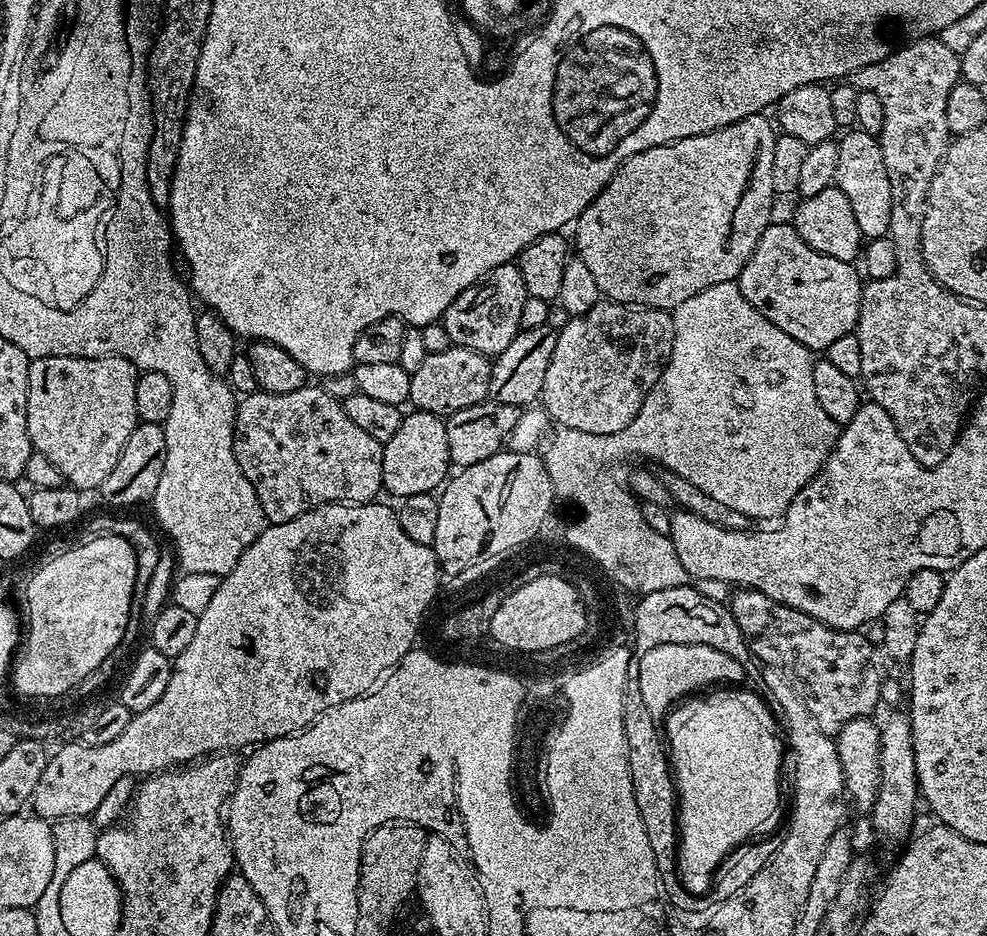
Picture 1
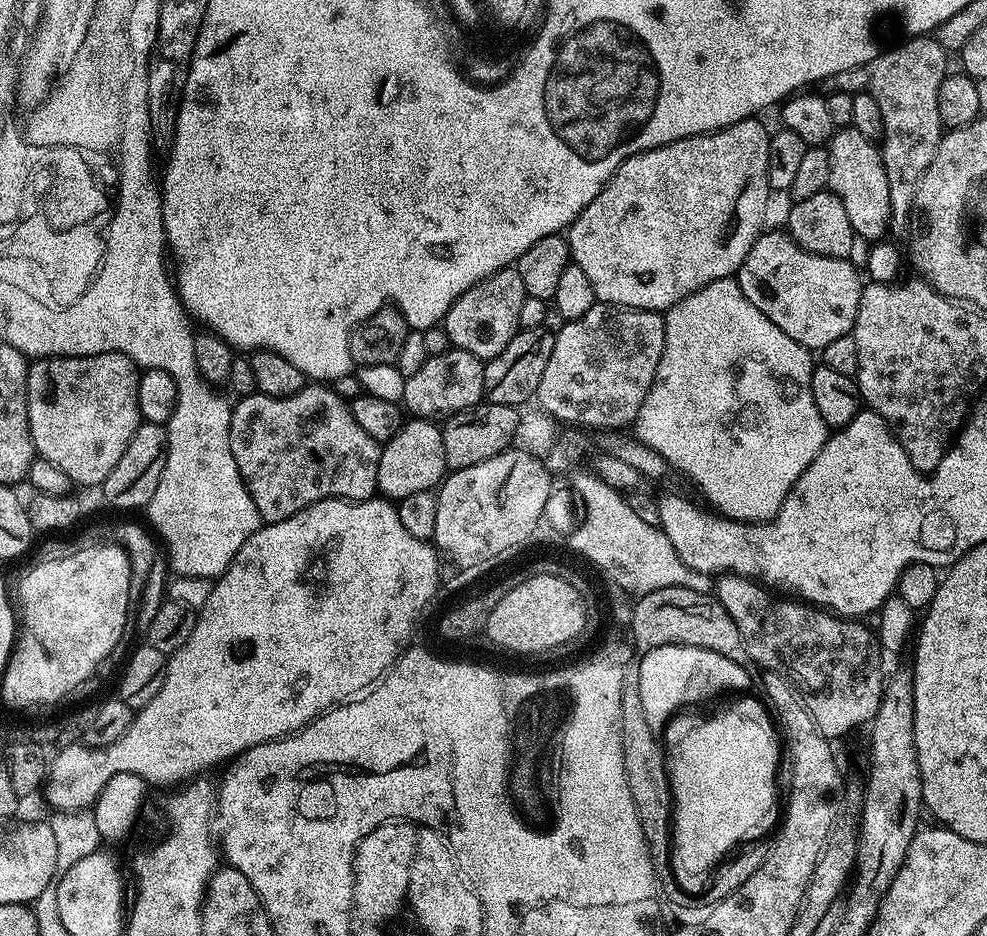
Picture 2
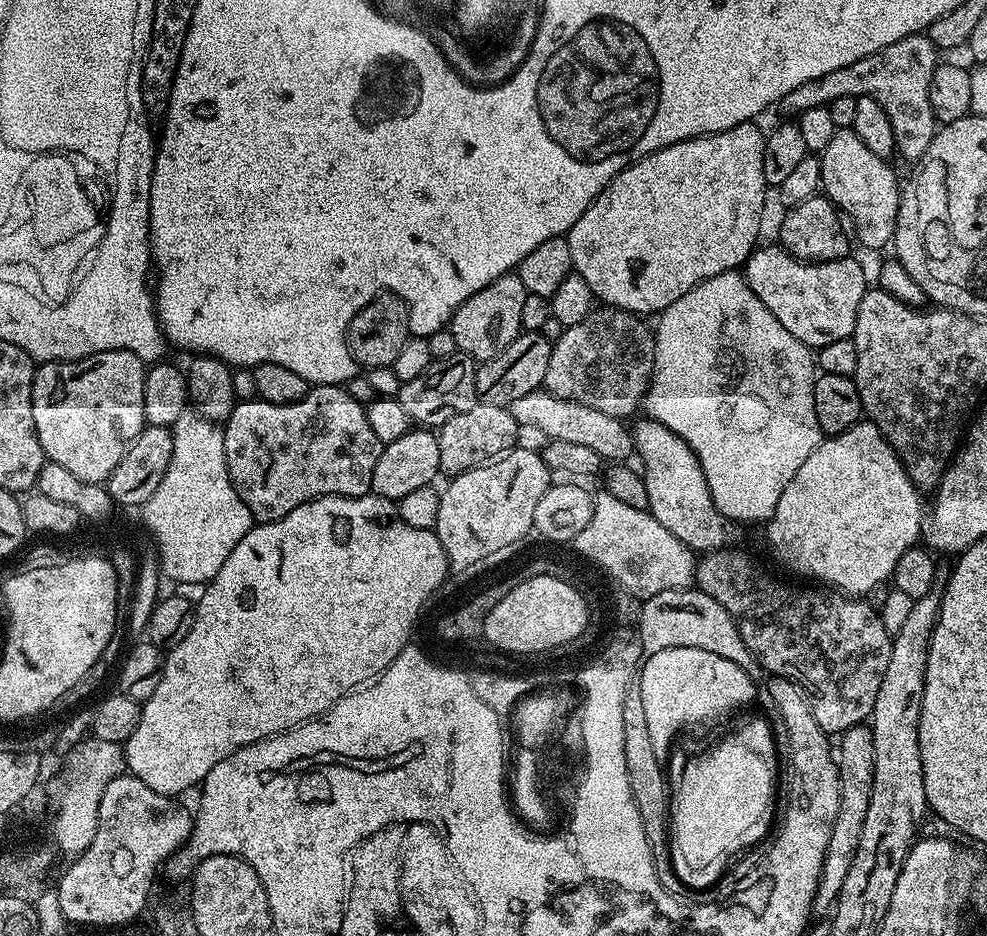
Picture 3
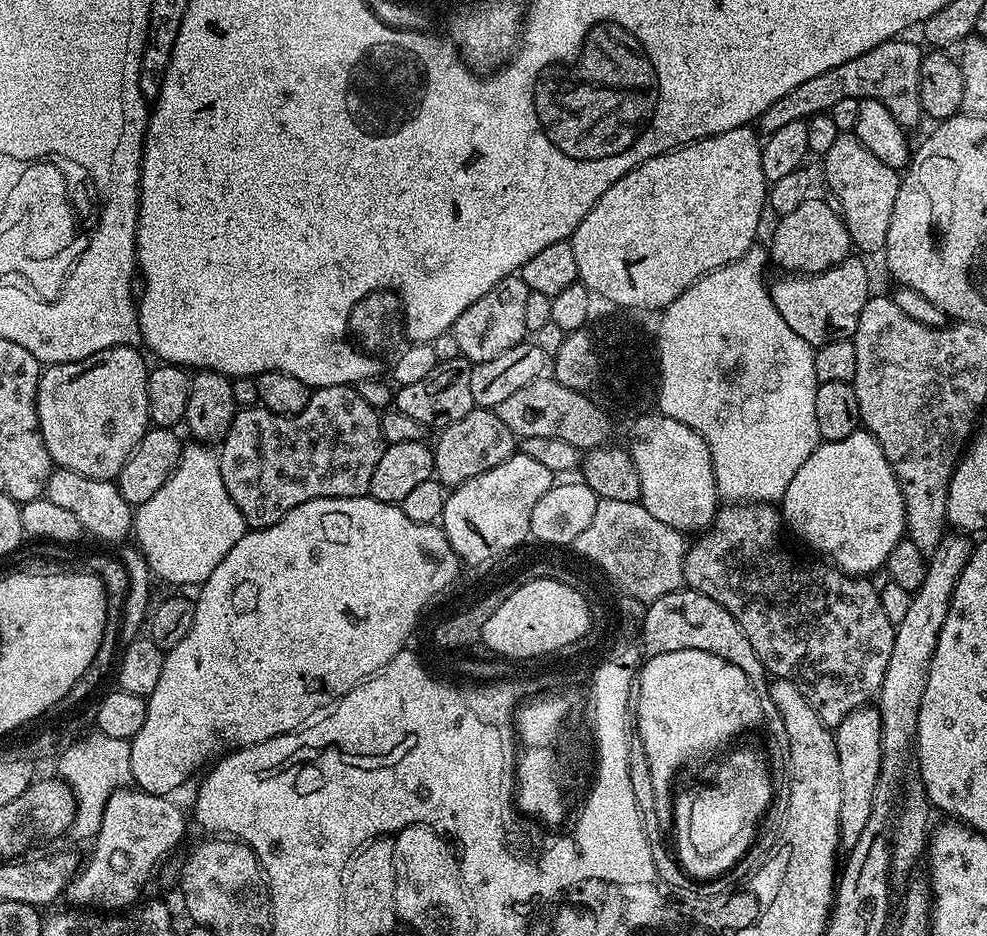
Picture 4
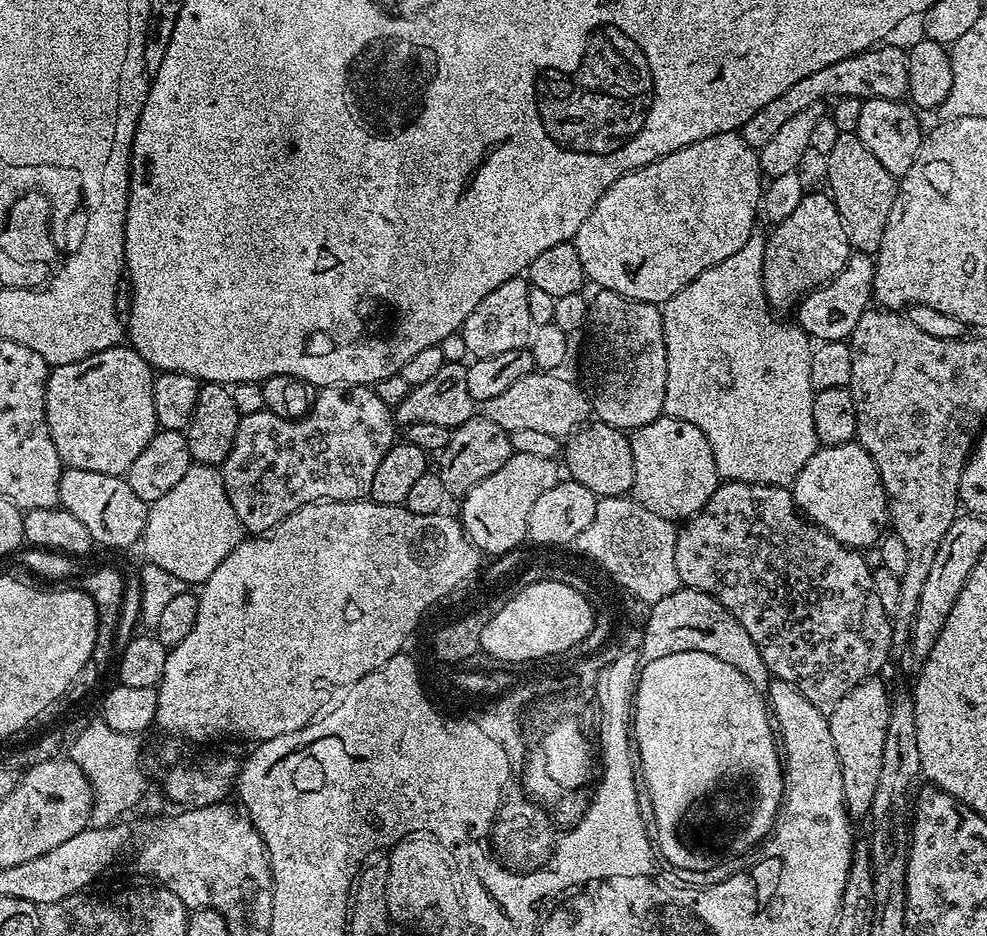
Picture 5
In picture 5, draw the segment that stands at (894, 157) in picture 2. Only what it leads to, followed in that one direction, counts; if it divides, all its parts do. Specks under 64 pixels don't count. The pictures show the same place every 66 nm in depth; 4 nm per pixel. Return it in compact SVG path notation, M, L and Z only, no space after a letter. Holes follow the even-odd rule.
M884 42L867 52L859 52L857 56L846 58L842 62L834 62L823 70L817 70L810 74L810 78L801 78L790 86L790 90L778 94L774 102L766 102L750 122L746 122L742 129L744 141L752 148L759 149L774 138L774 134L794 114L806 110L806 106L824 104L833 98L842 96L857 96L860 100L873 100L874 98L886 98L887 100L904 100L908 96L908 83L910 82L910 70L908 69L908 53L902 47L895 48L892 42Z

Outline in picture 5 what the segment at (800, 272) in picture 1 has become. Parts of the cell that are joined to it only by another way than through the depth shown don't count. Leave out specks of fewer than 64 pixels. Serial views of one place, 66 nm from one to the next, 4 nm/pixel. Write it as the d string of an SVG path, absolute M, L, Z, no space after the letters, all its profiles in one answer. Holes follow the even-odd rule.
M853 251L848 257L848 264L836 277L815 288L800 301L794 312L795 323L813 341L847 341L851 337L854 326L858 326L858 318L862 318L862 314L867 312L873 303L872 287L875 273L875 259L867 252Z

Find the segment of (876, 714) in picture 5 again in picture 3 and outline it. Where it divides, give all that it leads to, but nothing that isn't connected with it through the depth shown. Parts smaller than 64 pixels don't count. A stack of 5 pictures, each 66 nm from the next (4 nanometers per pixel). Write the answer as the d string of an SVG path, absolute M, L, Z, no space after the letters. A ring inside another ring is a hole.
M857 726L847 728L839 737L838 767L840 769L840 789L838 790L838 818L830 830L830 842L826 844L826 858L822 862L822 874L816 887L817 913L824 912L835 905L839 891L853 865L854 854L861 841L862 826L866 822L866 809L870 807L870 794L874 790L874 738L871 727Z

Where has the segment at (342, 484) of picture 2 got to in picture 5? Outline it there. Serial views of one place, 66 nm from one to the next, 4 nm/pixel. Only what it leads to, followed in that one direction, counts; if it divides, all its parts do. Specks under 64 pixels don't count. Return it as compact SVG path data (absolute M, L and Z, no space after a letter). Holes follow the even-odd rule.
M342 384L339 386L321 387L316 393L316 400L312 404L311 412L307 416L303 416L300 420L278 418L273 412L267 410L258 414L241 416L240 425L234 434L233 448L222 465L226 494L230 498L230 506L234 506L234 514L238 514L238 522L240 523L241 529L248 534L267 534L276 525L281 524L290 514L294 514L294 510L298 510L307 504L319 504L321 500L369 499L372 495L372 487L374 486L374 474L378 470L378 465L382 463L382 458L386 458L386 454L392 449L397 436L398 428L394 423L393 409L388 408L386 402L382 402L382 398L378 398L375 387L367 384Z

